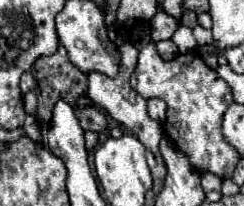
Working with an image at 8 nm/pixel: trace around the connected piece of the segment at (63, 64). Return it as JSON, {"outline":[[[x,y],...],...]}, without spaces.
{"outline":[[[59,46],[55,54],[39,58],[33,74],[39,82],[39,106],[35,114],[39,122],[51,120],[53,104],[59,98],[75,106],[75,100],[87,94],[87,76],[69,60],[63,46]]]}

